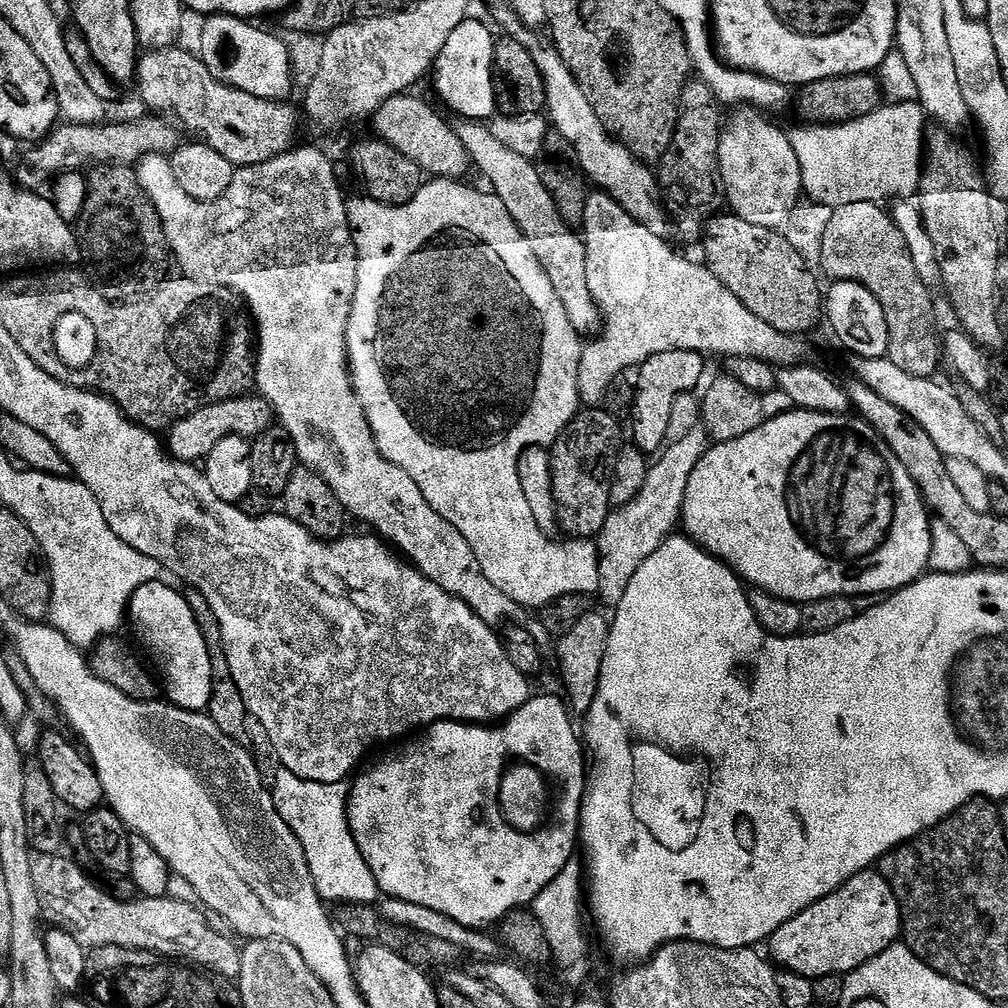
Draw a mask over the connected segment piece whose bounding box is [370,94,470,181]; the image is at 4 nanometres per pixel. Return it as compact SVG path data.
M416 94L392 96L382 102L382 106L370 120L376 127L375 135L386 141L398 154L410 158L410 162L414 162L414 166L418 166L421 173L432 178L459 181L467 174L468 168L470 172L466 146L462 146L451 123L447 124L426 101L412 95Z

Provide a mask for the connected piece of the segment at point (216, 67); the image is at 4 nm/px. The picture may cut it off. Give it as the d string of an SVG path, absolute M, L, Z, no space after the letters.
M214 14L207 17L200 36L200 57L219 81L267 100L287 99L294 88L289 50L279 35L256 28L237 16Z

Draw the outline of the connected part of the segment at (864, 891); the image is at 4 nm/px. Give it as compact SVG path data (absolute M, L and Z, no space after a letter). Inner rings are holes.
M869 870L851 876L838 890L786 921L770 938L773 956L771 959L781 969L809 976L815 982L820 976L844 976L853 972L858 965L870 962L870 958L882 954L882 950L897 943L901 936L898 898L894 898L894 890L890 890L886 878L882 878L879 871Z

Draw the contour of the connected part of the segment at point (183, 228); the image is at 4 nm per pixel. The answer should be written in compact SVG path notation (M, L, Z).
M297 146L290 152L283 152L281 156L270 158L270 162L236 169L230 190L226 190L226 194L222 194L217 200L207 202L190 198L190 194L186 194L186 190L182 190L182 186L178 186L178 178L174 178L172 161L167 156L144 157L138 165L138 175L142 190L150 198L150 202L154 202L154 206L162 218L168 247L172 249L178 268L184 271L181 273L190 280L202 280L205 284L229 288L241 300L245 301L250 309L251 315L254 317L255 327L258 329L258 355L254 388L272 407L279 427L286 429L296 444L297 461L324 480L326 486L335 494L338 502L344 507L345 513L351 519L353 516L354 519L369 524L373 528L369 529L383 537L389 545L395 546L397 549L400 547L401 550L399 549L399 551L411 561L423 576L430 578L438 586L442 586L442 590L446 590L454 598L466 602L466 606L470 606L470 610L474 610L474 614L482 622L493 626L504 626L509 622L519 621L516 619L522 615L520 605L515 604L510 598L506 598L506 594L502 594L502 590L498 590L498 586L494 586L494 582L490 582L490 578L486 578L486 574L482 574L482 566L478 566L478 558L474 554L470 542L466 542L466 538L462 538L460 531L454 526L450 526L450 522L446 522L446 518L442 518L442 514L438 514L430 506L430 502L426 502L422 490L418 490L418 482L414 482L414 478L410 478L410 474L406 474L406 470L402 470L397 464L391 464L378 450L378 446L374 442L374 434L368 425L368 419L358 402L356 391L352 388L352 378L348 367L346 330L350 322L350 310L354 306L354 290L358 286L358 257L356 257L356 243L352 237L352 227L348 221L348 200L346 195L344 196L343 190L340 189L340 180L336 177L336 168L332 165L331 158L320 148Z

